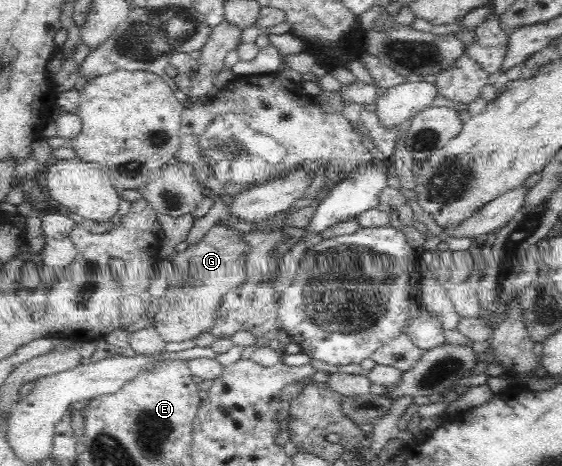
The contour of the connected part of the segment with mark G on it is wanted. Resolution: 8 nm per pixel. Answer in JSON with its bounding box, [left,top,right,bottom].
[155,226,245,343]

